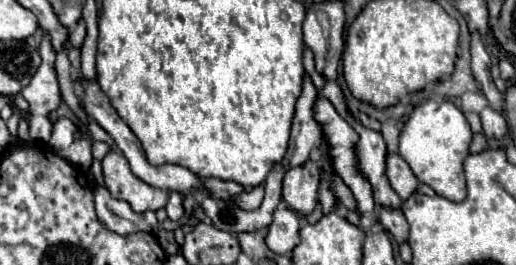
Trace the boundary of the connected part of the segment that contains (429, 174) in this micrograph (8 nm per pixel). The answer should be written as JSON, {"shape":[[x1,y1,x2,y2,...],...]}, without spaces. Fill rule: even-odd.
{"shape":[[427,100,413,108,401,130,399,156,411,166,419,182,431,186,447,200,461,202,467,196,463,160,469,154,469,142,471,128,463,112,449,100]]}

